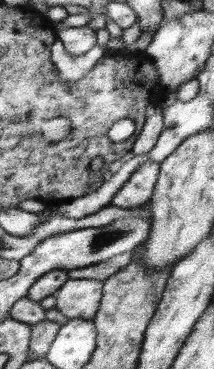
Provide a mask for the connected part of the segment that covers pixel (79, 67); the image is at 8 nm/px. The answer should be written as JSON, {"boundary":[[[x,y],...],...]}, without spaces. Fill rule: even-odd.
{"boundary":[[[61,40],[55,42],[52,47],[52,61],[57,66],[64,85],[67,86],[75,84],[88,72],[91,72],[105,54],[105,48],[95,46],[87,54],[81,56],[71,55],[65,50]]]}

